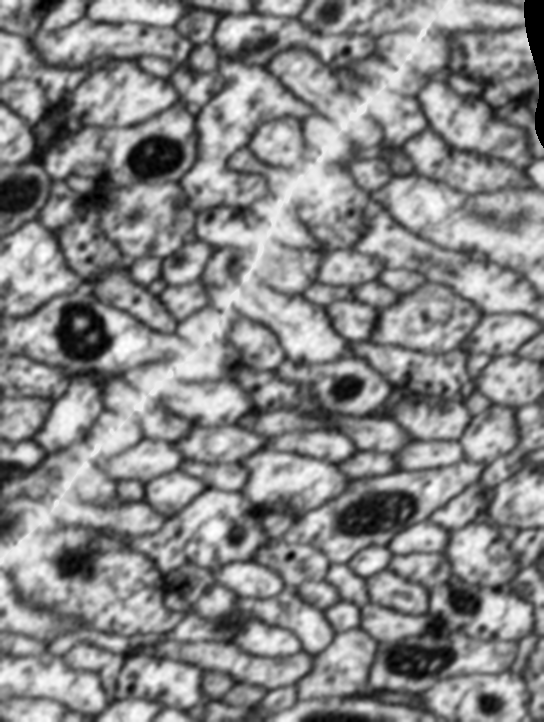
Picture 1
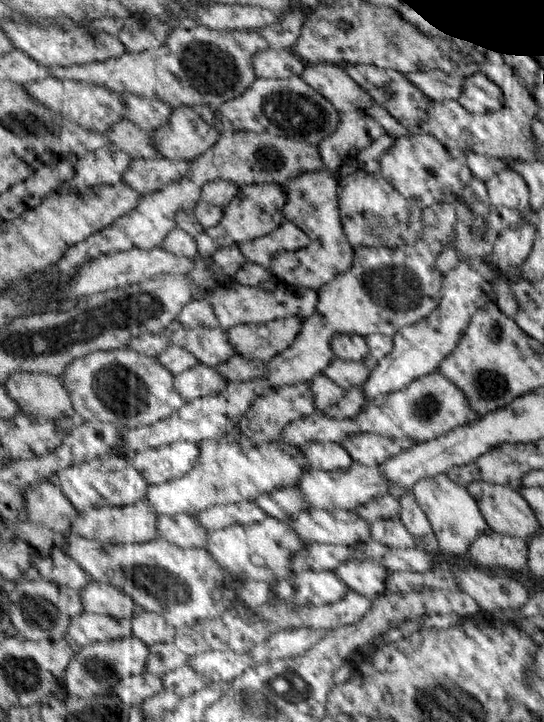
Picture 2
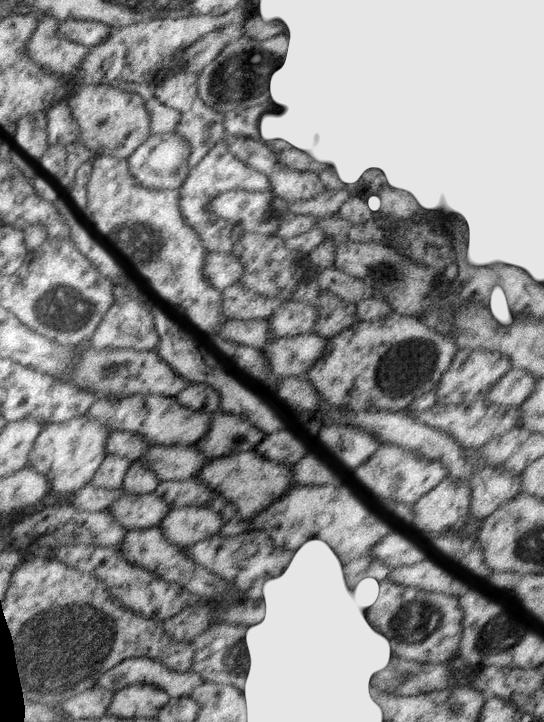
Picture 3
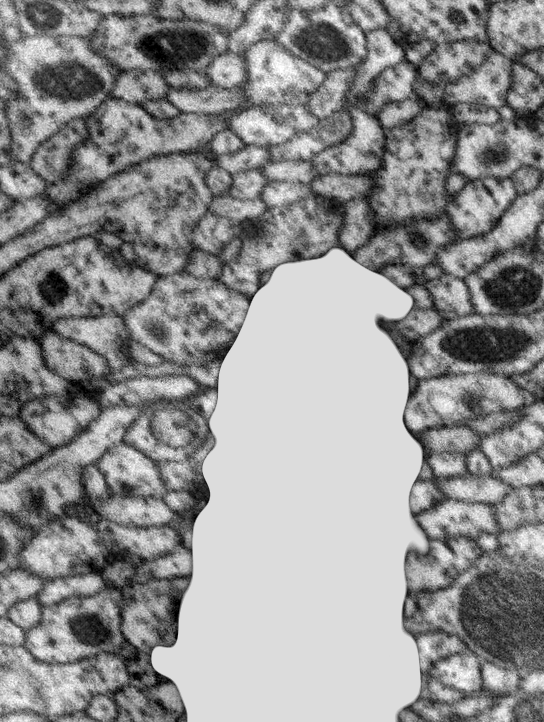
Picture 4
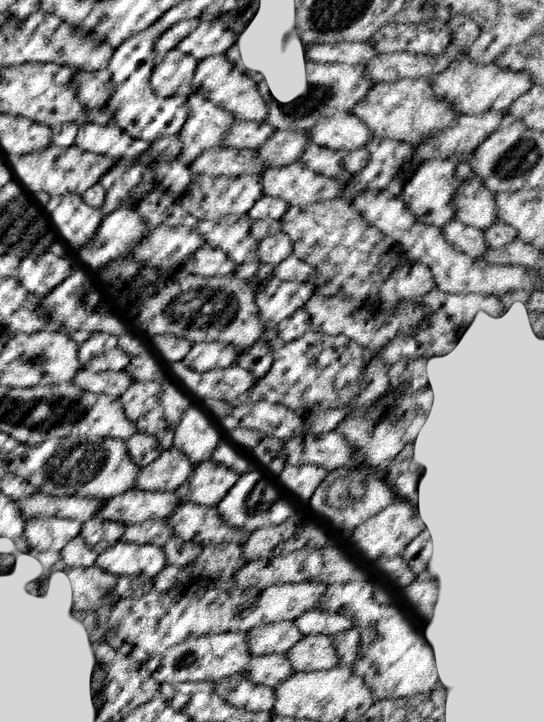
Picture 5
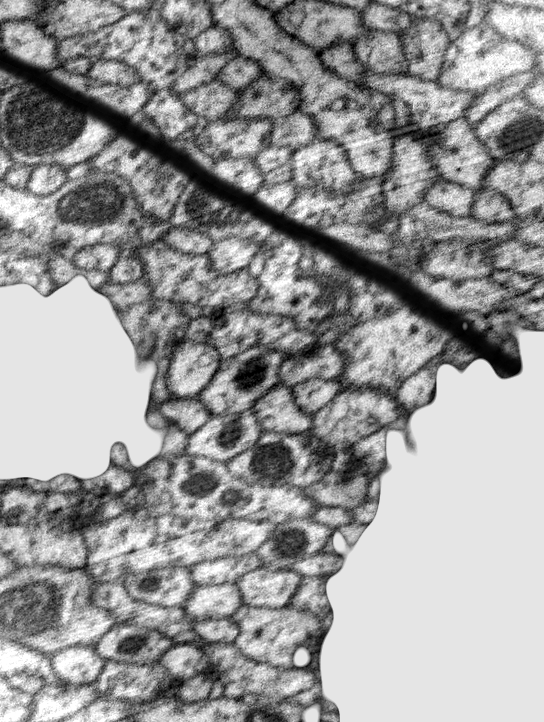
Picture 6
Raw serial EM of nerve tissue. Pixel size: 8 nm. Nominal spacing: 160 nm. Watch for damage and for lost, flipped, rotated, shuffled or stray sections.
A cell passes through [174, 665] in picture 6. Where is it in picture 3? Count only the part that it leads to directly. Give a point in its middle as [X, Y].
[178, 713]

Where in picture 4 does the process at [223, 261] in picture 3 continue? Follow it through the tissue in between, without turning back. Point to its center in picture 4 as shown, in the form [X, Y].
[358, 220]

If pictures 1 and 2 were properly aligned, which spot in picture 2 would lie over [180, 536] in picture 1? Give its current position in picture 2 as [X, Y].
[328, 616]

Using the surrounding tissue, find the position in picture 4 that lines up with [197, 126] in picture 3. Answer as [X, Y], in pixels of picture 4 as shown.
[358, 84]

